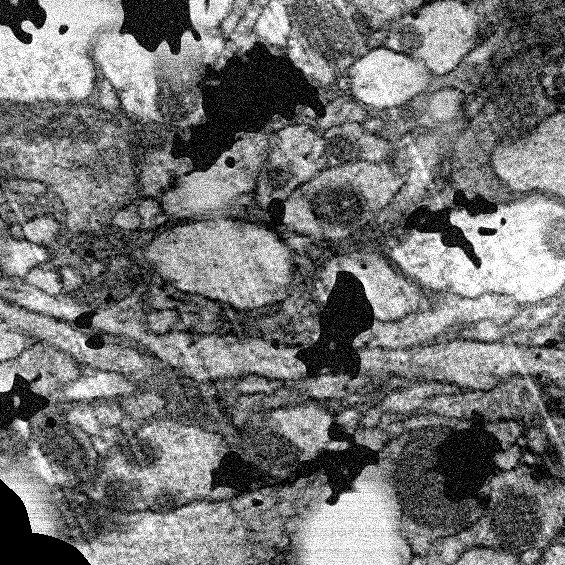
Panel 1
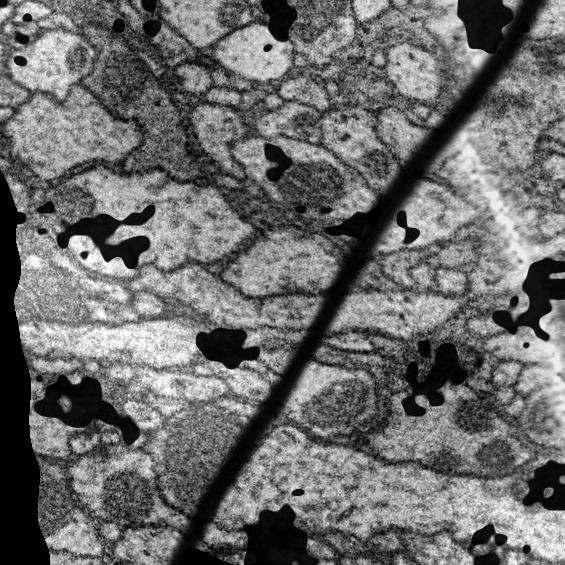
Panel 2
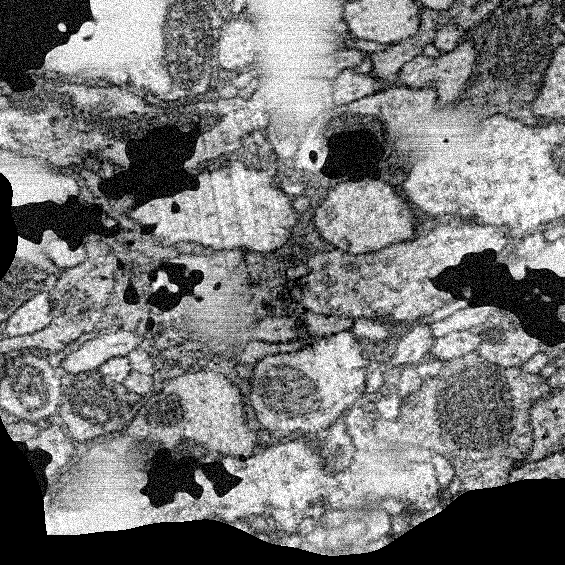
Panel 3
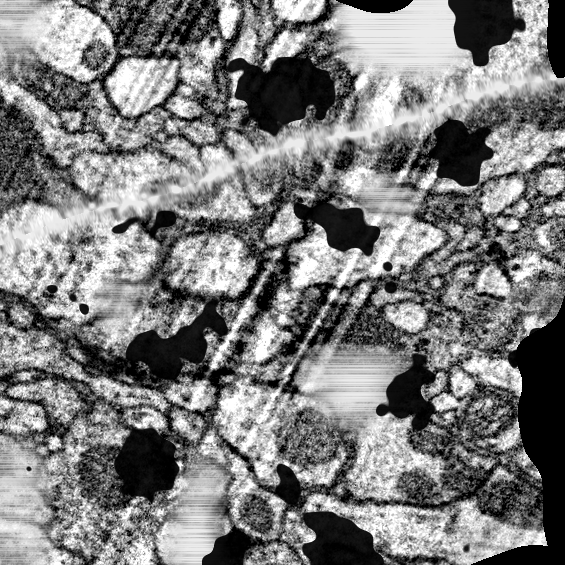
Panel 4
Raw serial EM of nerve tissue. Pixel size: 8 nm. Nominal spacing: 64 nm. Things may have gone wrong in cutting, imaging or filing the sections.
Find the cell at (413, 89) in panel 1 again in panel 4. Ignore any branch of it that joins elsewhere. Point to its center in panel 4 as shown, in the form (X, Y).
(136, 87)

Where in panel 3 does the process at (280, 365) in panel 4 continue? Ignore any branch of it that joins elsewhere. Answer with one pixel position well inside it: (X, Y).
(325, 326)

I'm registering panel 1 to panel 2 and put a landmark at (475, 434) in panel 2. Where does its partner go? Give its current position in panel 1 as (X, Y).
(136, 471)

